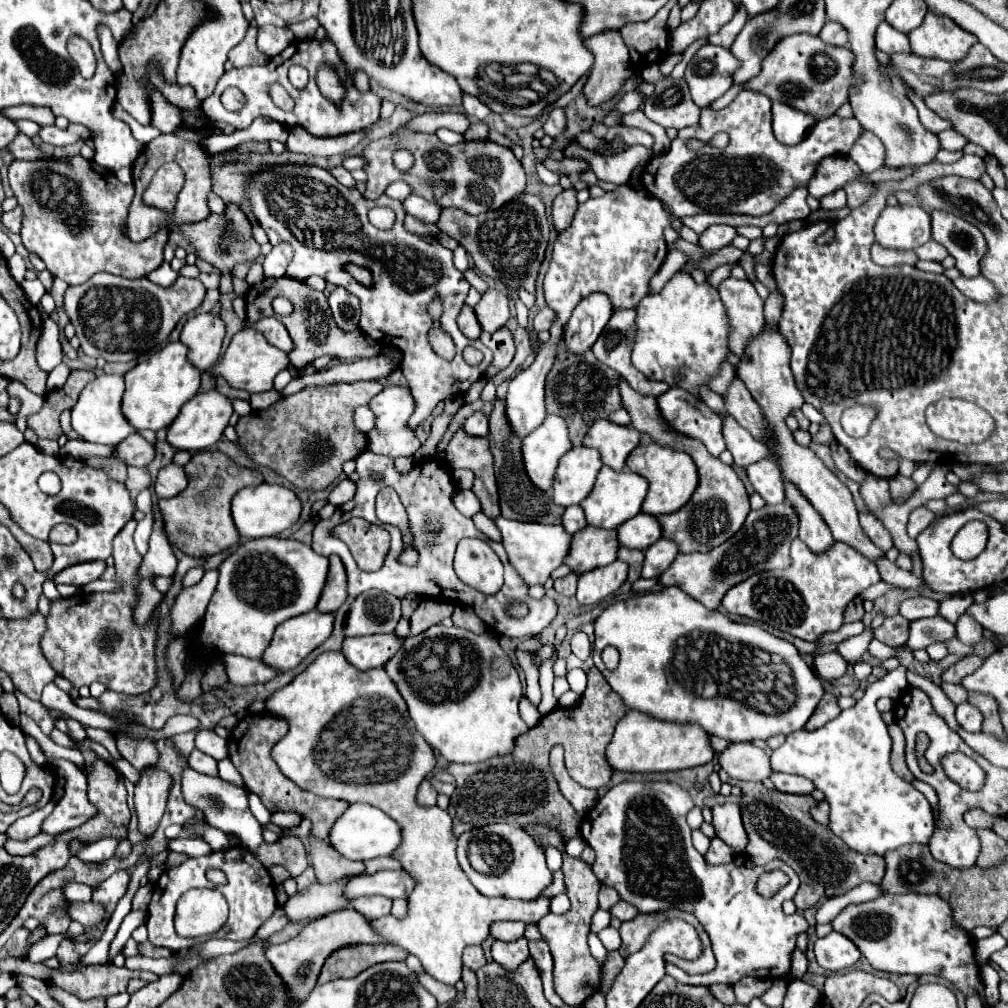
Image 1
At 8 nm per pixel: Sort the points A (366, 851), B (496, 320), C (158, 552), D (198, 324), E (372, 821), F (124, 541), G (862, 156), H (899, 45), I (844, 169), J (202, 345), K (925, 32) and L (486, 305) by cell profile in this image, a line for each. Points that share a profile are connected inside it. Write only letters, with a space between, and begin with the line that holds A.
A E
B L
C
D J
F
G
H
I
K

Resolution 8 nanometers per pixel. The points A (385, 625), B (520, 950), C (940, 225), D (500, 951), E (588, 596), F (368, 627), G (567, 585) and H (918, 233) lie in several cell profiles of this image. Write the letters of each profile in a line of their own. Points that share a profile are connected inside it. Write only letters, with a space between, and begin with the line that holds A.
A F
B D
C
E
G
H

